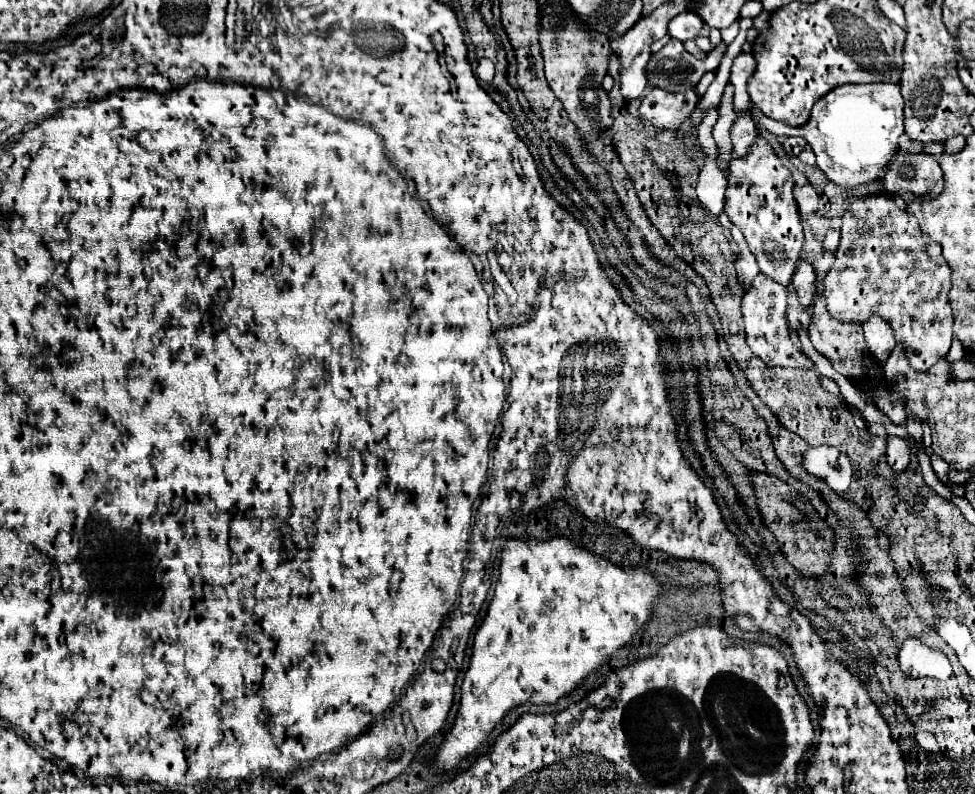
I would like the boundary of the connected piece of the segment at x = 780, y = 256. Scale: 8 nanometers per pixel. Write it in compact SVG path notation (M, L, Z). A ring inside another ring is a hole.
M759 133L747 157L731 159L727 179L729 187L725 193L725 213L741 227L759 269L771 279L789 285L803 245L803 227L799 207L793 197L791 171L781 163L769 141Z

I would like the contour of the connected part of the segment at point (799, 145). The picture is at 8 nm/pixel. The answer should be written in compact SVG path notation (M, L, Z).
M789 137L789 139L783 141L783 145L785 145L785 151L787 151L789 155L799 155L799 153L805 149L807 143L805 143L801 137Z

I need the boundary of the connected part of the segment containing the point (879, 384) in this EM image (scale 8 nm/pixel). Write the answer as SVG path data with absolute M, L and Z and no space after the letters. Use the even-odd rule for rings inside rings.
M815 293L815 301L813 301L809 337L811 337L813 347L831 361L831 365L837 373L849 377L849 381L859 381L855 385L861 391L871 391L873 393L873 391L883 391L887 387L887 381L883 379L881 363L869 353L869 349L865 345L861 325L847 325L847 323L835 321L835 317L831 317L827 313L827 303L823 301L823 295L819 295L819 293Z

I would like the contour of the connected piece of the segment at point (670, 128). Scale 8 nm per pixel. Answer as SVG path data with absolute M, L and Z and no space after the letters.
M649 89L649 93L641 99L639 113L645 121L661 129L657 135L659 141L671 143L675 139L675 129L685 123L691 113L697 109L697 95L693 89L681 93L667 93L667 89Z

